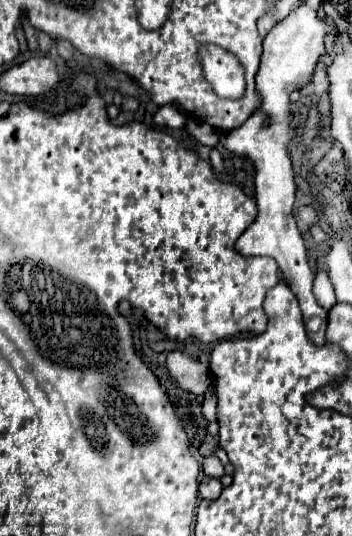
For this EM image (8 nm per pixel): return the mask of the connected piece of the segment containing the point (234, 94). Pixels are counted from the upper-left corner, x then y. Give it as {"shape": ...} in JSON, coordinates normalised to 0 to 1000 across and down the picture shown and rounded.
{"shape":[[[591,84],[568,91],[568,110],[574,110],[580,144],[597,151],[597,159],[625,181],[648,181],[648,185],[688,181],[699,162],[693,129],[659,99],[614,84]]]}

